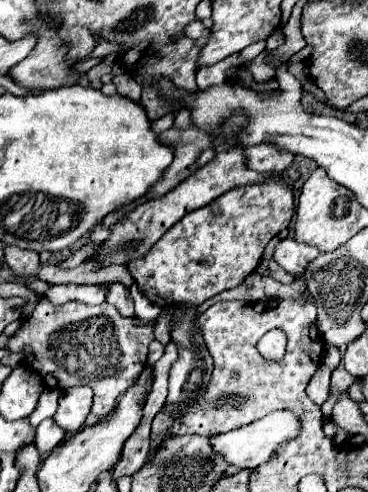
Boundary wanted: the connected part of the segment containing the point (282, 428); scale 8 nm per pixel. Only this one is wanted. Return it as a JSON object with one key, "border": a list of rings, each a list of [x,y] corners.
{"border":[[[274,411],[246,427],[228,431],[224,435],[214,435],[210,439],[210,445],[212,445],[214,453],[220,455],[226,463],[236,465],[238,469],[254,469],[254,467],[266,463],[272,457],[272,453],[276,451],[276,447],[280,447],[284,441],[296,437],[298,431],[300,431],[300,421],[292,411]]]}

